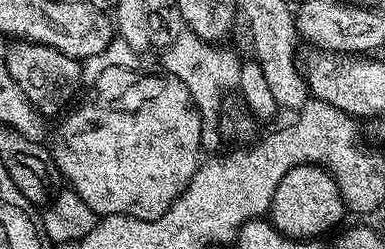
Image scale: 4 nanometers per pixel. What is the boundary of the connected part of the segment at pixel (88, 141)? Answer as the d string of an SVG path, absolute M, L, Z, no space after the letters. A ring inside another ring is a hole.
M129 65L108 67L106 71L97 71L95 77L97 80L89 91L89 99L82 98L60 120L62 123L57 127L57 136L51 142L53 160L61 170L61 178L72 191L83 197L83 201L87 201L87 205L91 205L99 217L163 217L163 213L167 213L167 209L191 181L203 159L201 115L193 104L191 93L187 93L187 85L183 85L183 81L174 75L140 75L132 71Z

